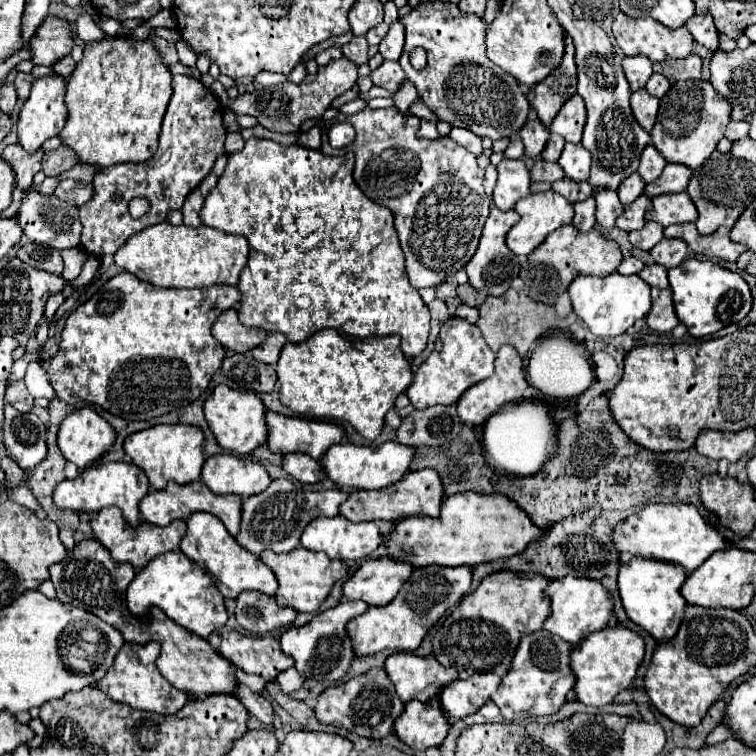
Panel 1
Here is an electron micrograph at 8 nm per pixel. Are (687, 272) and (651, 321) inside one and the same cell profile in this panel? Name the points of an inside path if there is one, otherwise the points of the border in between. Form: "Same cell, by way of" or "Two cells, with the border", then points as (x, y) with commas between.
Two cells, with the border (669, 288), (672, 292), (672, 301), (674, 304), (674, 309), (676, 310), (676, 315), (678, 316), (678, 319), (681, 322)

